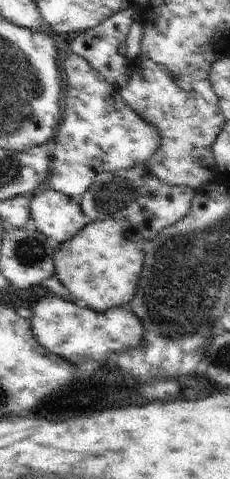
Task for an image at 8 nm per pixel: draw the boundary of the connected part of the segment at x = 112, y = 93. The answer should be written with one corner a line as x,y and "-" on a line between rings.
72,53
63,66
69,90
57,134
52,141
53,160
47,188
71,198
81,198
100,173
144,166
159,151
162,138
155,125
146,122
126,104
120,88
100,76
87,60

